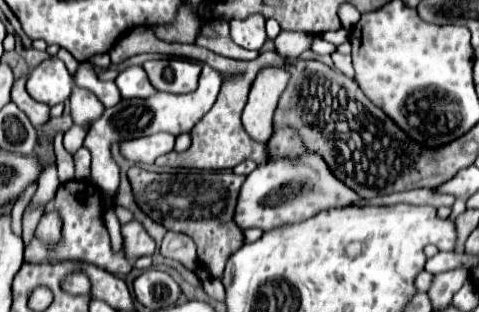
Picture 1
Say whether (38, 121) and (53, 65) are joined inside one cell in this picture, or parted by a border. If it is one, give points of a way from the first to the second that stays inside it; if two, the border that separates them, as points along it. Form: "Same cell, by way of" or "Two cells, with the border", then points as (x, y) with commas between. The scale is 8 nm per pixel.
Two cells, with the border (27, 76), (25, 88), (28, 92), (28, 95), (30, 95), (30, 97), (32, 97), (32, 99), (35, 99), (36, 101), (49, 105), (51, 108)

